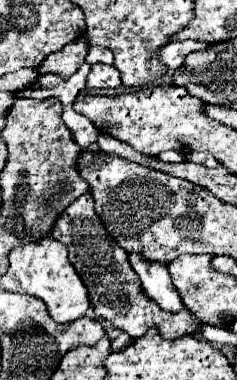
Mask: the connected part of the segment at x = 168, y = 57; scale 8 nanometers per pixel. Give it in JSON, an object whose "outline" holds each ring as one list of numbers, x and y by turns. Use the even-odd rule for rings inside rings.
{"outline":[[183,40,183,42,171,42,167,46,163,46,159,50,159,60,169,68,169,70,177,70,181,68,181,64,185,62,185,56,191,52,199,52,205,48,211,48,213,44,205,44,205,42,193,42,193,40]]}

